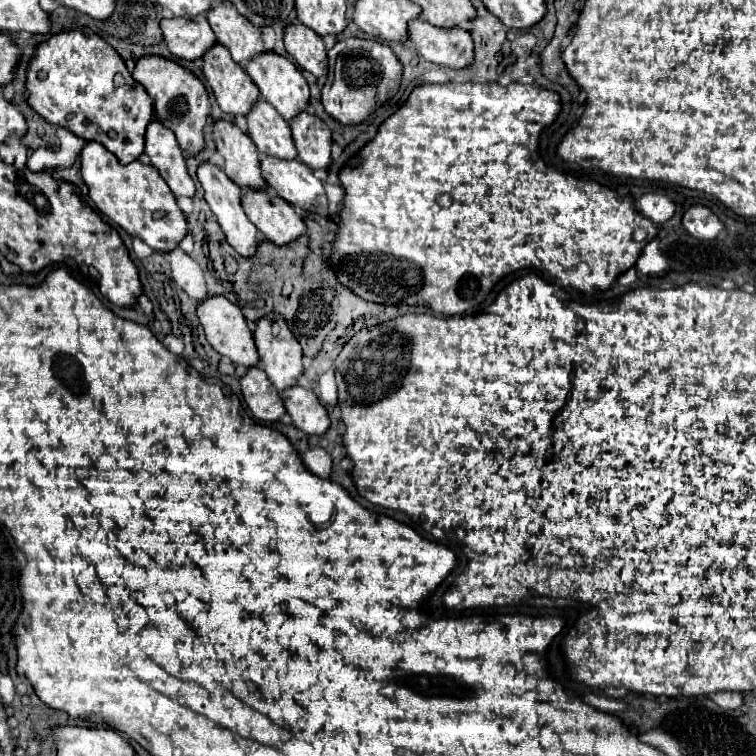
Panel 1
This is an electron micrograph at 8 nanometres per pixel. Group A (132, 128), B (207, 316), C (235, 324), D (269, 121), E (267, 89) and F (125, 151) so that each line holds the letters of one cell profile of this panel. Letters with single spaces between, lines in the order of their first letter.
A F
B C
D
E

